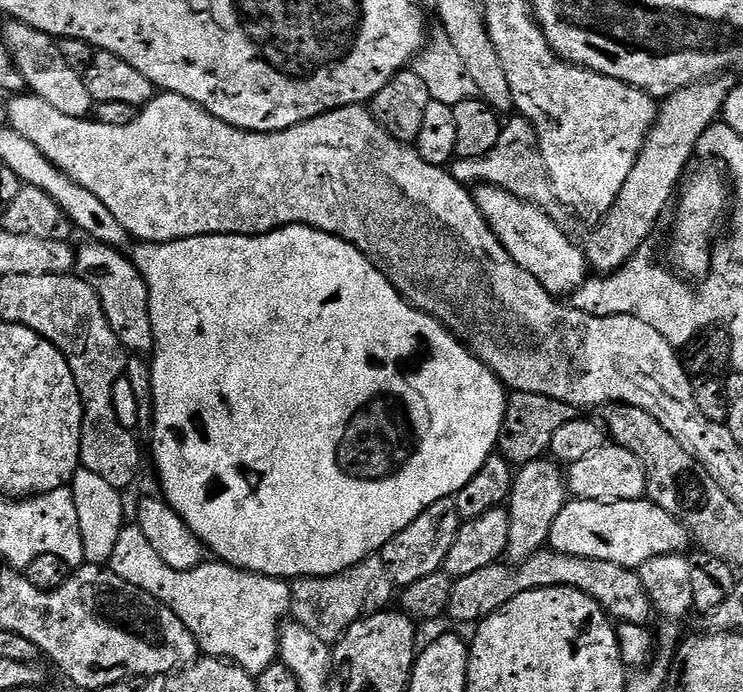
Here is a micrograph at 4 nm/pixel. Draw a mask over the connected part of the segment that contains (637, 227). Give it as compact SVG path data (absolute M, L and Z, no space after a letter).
M705 82L683 88L659 105L656 123L644 139L638 162L634 162L634 170L630 170L630 178L626 178L614 206L602 223L593 227L596 229L584 244L589 267L595 273L609 275L616 272L647 245L647 239L653 234L660 215L667 208L669 211L678 192L675 184L681 183L680 175L687 170L692 155L697 155L704 131L717 123L725 95L726 88L720 82Z

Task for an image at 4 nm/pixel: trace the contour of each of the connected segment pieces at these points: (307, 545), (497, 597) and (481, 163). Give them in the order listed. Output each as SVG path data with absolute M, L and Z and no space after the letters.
M291 224L261 236L195 236L185 240L171 240L165 244L136 242L133 245L130 259L132 265L142 274L148 287L148 301L152 315L154 351L150 356L150 367L154 419L150 435L152 435L152 456L156 459L156 472L160 475L160 488L164 491L161 493L169 506L184 519L186 526L190 526L190 530L199 538L201 545L207 551L209 548L216 555L213 557L217 561L281 582L299 580L302 576L333 576L339 572L345 572L355 564L367 560L369 556L377 555L395 536L402 530L406 530L406 526L410 526L410 522L414 522L418 514L434 506L434 502L455 497L456 492L462 490L462 486L466 486L466 482L470 482L470 478L474 478L474 474L478 474L478 470L482 470L484 463L497 451L500 431L504 429L504 411L508 409L508 396L500 379L472 351L465 348L444 325L425 312L419 312L414 305L408 303L404 295L388 281L383 271L350 242L305 224Z
M551 548L537 549L524 558L524 562L514 568L505 562L497 562L453 581L447 615L462 624L477 624L485 617L498 612L506 602L512 601L518 594L536 589L576 588L590 594L613 621L647 625L654 616L652 599L642 586L639 571L618 566L614 562L602 562L601 559L580 558L578 555L562 554Z
M519 114L513 115L512 118L509 124L507 121L501 127L496 148L490 150L490 154L469 160L457 159L450 168L452 176L465 186L494 184L504 192L514 194L520 200L527 200L529 204L535 204L538 208L555 209L557 207L556 195L552 189L546 166L542 162L534 126Z

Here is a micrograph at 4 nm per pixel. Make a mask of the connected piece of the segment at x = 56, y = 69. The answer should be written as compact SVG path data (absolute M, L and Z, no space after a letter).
M9 19L7 23L2 38L10 50L17 70L22 74L27 91L33 96L43 98L45 102L50 102L54 110L70 114L70 118L91 117L94 112L94 101L90 90L86 90L83 75L72 69L66 58L62 58L59 43L45 32L34 30L18 20Z

